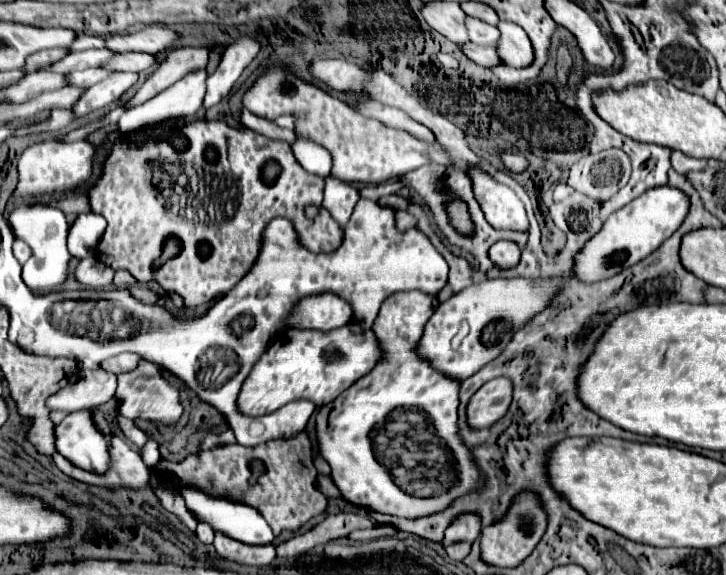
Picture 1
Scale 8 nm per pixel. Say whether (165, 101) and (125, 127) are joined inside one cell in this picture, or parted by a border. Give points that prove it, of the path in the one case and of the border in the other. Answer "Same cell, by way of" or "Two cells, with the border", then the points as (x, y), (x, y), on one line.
Same cell, by way of (145, 114)

